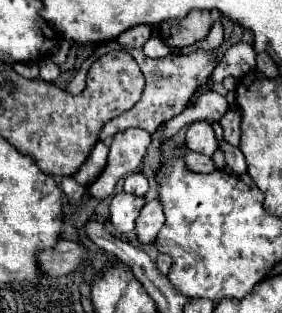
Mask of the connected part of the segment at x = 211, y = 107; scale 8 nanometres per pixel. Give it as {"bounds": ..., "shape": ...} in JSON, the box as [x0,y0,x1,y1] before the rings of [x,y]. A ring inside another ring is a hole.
{"bounds":[162,92,228,140],"shape":[[[206,92],[198,98],[198,102],[194,106],[188,106],[182,114],[174,116],[174,120],[170,120],[166,124],[166,132],[162,136],[162,140],[174,136],[182,126],[186,124],[192,124],[196,120],[208,120],[208,122],[220,122],[222,116],[226,114],[228,110],[228,104],[226,104],[226,98],[216,94],[216,92]]]}

